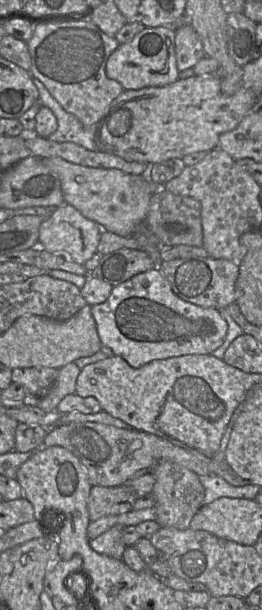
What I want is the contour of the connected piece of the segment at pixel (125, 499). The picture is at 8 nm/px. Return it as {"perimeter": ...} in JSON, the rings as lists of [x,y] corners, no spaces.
{"perimeter":[[[92,486],[87,499],[90,521],[132,510],[136,497],[121,486]]]}

